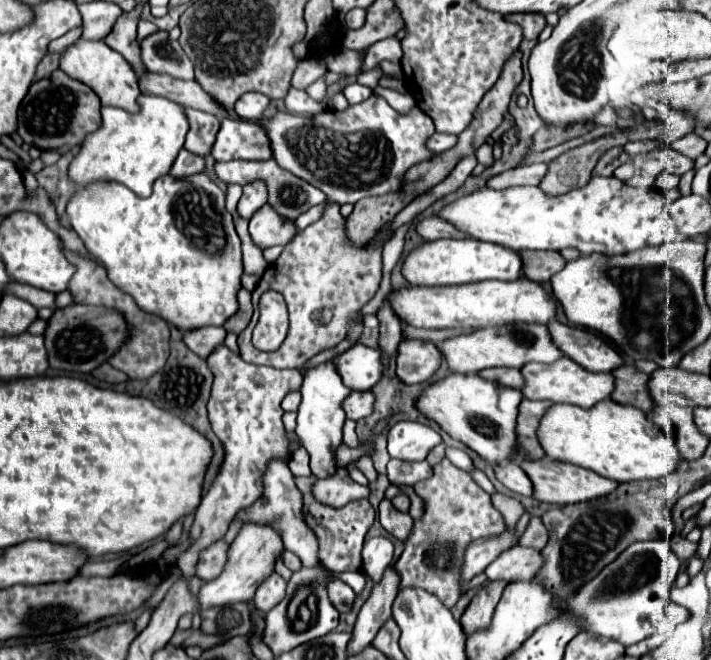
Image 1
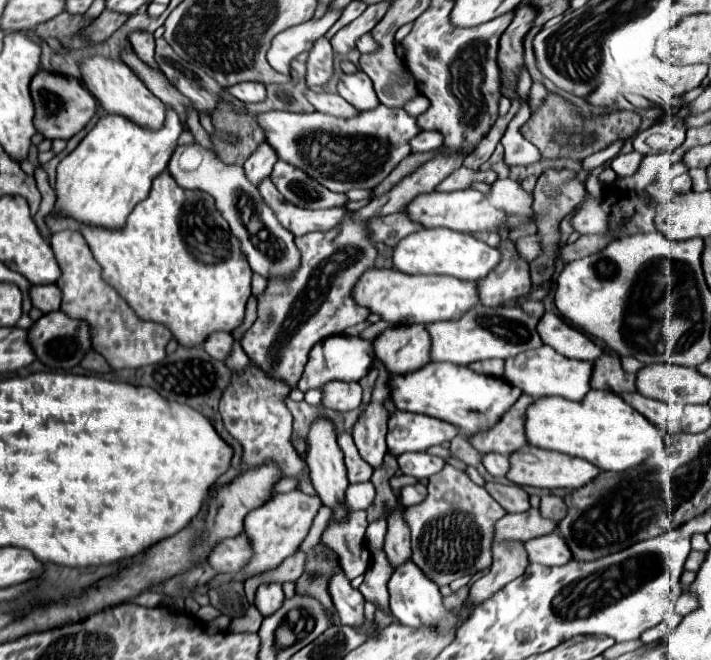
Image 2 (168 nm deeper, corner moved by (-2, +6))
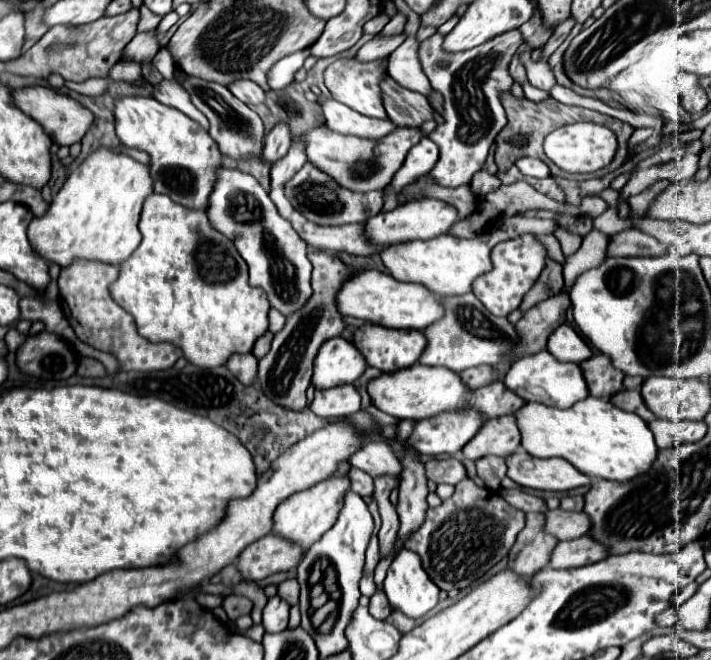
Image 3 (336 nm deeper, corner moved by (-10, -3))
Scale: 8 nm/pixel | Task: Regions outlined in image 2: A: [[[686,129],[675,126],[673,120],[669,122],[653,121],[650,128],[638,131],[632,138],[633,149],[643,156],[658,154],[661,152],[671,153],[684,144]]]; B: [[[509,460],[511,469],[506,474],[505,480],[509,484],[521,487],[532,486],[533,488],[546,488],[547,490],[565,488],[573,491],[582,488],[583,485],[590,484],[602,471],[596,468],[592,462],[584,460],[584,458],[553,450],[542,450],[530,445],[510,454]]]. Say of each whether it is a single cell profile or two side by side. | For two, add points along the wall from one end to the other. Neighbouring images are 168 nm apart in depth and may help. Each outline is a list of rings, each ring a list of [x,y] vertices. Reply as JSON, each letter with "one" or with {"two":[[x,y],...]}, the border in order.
{"A":"one","B":"one"}

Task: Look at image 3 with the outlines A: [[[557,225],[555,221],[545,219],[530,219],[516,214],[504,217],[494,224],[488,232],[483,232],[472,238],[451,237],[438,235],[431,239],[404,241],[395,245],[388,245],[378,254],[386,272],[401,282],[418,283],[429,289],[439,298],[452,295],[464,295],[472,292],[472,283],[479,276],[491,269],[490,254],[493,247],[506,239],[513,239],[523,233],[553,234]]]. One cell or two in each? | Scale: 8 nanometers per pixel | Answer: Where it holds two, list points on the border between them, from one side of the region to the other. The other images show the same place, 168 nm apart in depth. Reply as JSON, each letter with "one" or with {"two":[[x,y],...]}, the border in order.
{"A":"one"}

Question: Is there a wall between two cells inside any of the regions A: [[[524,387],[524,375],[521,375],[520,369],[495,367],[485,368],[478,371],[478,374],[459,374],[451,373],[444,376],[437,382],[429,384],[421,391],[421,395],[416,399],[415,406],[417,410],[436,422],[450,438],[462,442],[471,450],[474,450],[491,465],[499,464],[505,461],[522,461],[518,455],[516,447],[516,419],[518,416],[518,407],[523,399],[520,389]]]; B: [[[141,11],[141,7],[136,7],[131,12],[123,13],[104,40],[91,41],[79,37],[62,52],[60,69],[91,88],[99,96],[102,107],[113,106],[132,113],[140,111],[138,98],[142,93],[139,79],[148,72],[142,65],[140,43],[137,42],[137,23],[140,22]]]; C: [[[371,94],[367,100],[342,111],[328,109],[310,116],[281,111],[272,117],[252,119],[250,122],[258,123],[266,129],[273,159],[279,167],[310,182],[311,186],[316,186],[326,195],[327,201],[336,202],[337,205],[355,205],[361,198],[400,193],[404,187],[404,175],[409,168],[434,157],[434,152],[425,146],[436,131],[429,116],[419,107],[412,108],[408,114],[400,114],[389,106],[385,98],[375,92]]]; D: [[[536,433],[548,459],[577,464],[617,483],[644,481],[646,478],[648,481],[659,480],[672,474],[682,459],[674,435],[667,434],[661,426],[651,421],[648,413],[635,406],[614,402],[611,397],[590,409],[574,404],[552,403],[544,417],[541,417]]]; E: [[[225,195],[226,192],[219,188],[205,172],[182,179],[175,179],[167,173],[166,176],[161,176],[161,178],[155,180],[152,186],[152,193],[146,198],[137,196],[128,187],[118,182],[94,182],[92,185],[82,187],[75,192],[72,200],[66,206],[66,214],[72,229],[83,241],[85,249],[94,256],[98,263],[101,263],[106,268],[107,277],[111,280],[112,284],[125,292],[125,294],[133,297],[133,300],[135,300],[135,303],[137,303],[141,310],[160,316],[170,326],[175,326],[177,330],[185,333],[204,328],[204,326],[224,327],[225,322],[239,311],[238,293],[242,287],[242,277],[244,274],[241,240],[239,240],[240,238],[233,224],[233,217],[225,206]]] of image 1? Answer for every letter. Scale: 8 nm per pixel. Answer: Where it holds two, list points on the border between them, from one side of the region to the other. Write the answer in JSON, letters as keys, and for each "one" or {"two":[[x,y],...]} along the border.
{"A":{"two":[[477,374],[485,379],[519,389]]},"B":{"two":[[103,41],[126,61],[138,79]]},"C":"one","D":"one","E":"one"}

